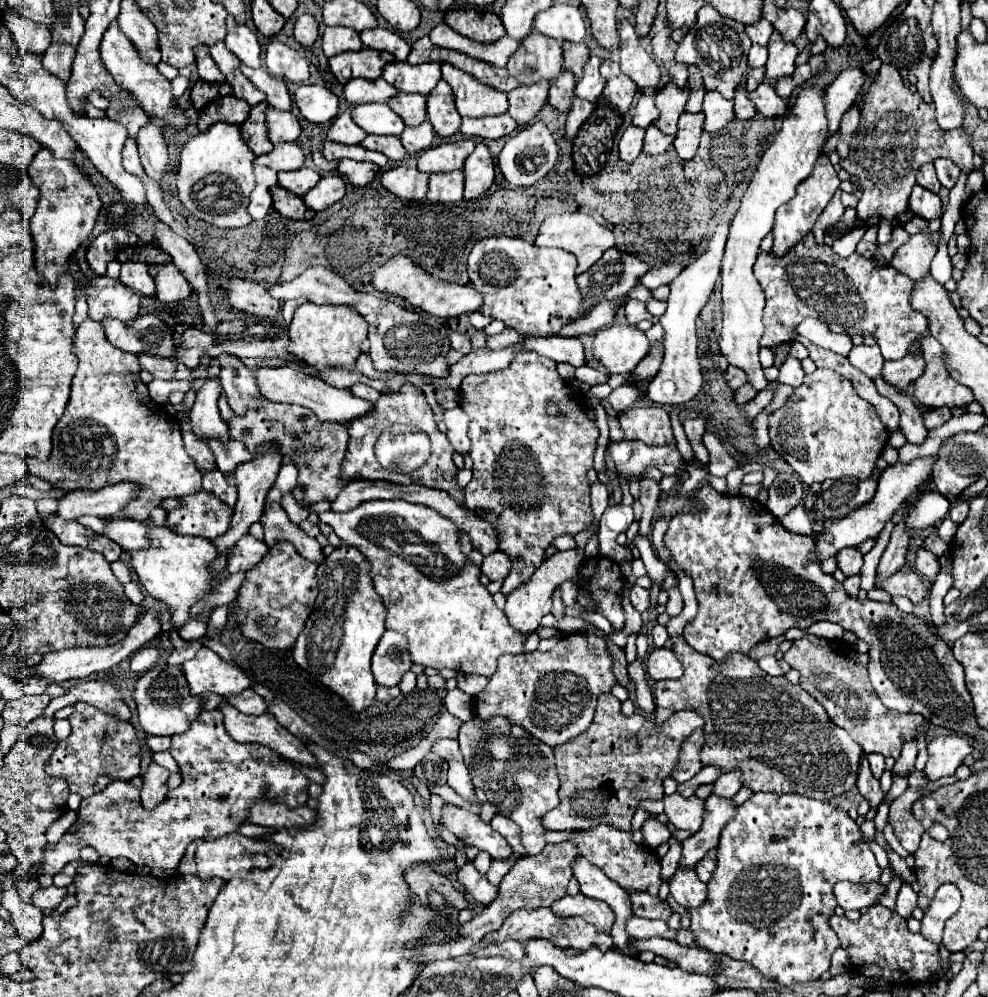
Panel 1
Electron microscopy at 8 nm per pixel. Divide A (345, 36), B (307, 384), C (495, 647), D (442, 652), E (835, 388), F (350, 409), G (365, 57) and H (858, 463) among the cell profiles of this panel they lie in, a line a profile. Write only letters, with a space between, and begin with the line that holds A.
A
B F
C D
E H
G

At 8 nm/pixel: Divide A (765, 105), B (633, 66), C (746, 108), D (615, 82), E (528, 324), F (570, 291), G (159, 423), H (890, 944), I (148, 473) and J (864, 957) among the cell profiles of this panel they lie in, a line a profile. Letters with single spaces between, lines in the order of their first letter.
A
B
C
D
E F
G I
H J

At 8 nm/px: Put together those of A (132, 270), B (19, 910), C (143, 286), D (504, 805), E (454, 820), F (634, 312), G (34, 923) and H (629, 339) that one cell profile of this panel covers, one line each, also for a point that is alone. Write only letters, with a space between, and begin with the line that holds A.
A C
B G
D
E
F
H

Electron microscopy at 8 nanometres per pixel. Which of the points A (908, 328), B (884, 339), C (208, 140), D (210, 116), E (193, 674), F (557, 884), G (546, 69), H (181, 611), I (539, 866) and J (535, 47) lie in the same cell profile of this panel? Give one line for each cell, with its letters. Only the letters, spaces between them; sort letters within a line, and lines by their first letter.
A B
C
D
E
F I
G J
H

